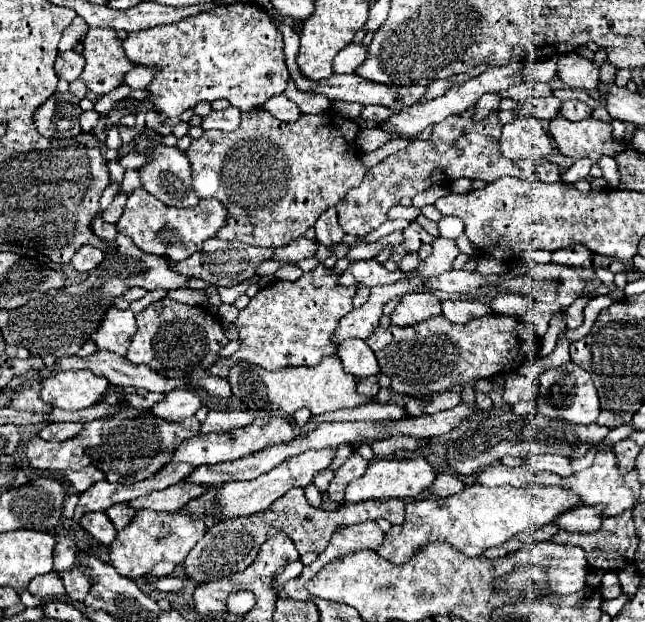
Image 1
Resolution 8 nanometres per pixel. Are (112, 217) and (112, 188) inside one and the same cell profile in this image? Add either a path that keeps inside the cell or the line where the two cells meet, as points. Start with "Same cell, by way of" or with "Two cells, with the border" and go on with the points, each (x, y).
Two cells, with the border (101, 212), (104, 212), (104, 210), (106, 210), (106, 208), (108, 208), (108, 206), (112, 204), (114, 196), (116, 196), (116, 194), (120, 191)

